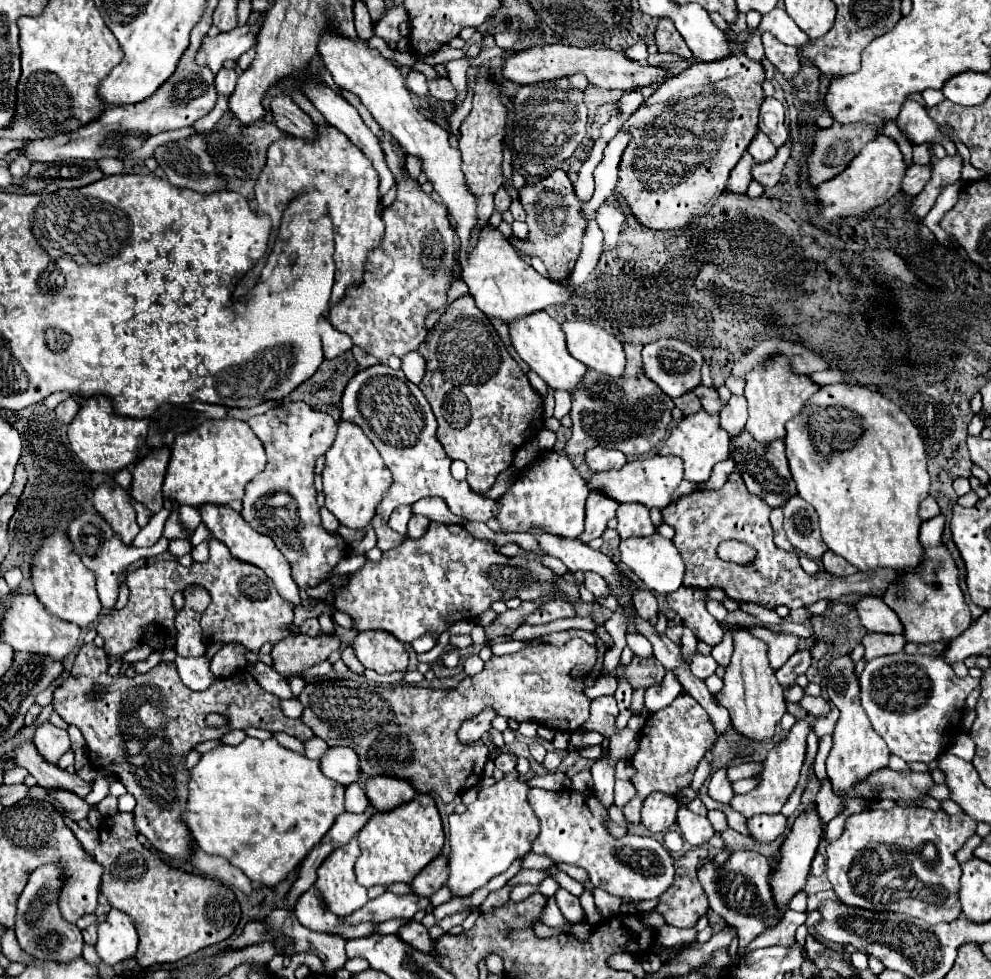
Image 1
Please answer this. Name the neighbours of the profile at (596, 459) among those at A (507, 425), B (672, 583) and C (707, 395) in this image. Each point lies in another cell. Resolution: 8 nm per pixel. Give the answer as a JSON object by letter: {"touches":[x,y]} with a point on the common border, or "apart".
{"A":"apart","B":"apart","C":"apart"}

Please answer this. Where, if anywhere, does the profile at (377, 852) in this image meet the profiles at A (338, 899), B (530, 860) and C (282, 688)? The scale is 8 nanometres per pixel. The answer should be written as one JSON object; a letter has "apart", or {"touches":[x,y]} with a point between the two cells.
{"A":{"touches":[355,863]},"B":"apart","C":"apart"}

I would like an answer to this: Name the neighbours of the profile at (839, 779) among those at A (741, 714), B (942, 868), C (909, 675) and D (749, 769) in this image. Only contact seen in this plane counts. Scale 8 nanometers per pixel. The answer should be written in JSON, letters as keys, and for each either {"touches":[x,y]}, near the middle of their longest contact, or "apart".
{"A":"apart","B":{"touches":[845,824]},"C":{"touches":[869,719]},"D":"apart"}

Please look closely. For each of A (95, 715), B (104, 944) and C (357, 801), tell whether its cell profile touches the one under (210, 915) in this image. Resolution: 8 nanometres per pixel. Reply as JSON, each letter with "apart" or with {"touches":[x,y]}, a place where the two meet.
{"A":{"touches":[134,823]},"B":{"touches":[134,925]},"C":"apart"}

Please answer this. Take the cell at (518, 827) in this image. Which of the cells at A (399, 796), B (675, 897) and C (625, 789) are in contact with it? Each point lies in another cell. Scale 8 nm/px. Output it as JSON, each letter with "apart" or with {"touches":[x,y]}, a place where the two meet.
{"A":"apart","B":"apart","C":"apart"}

